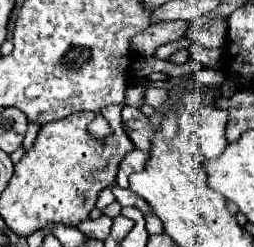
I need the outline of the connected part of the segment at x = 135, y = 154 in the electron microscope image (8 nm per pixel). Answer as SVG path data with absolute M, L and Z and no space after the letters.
M131 151L127 157L123 157L123 161L119 163L119 173L117 173L117 185L119 187L127 187L127 179L131 173L141 171L143 165L147 163L147 155L149 153L141 153L141 151Z

